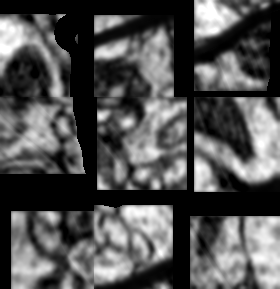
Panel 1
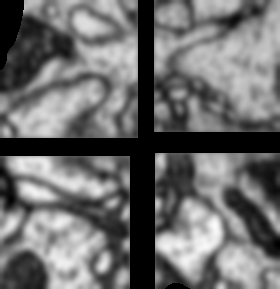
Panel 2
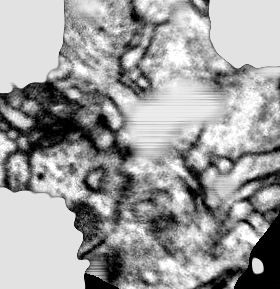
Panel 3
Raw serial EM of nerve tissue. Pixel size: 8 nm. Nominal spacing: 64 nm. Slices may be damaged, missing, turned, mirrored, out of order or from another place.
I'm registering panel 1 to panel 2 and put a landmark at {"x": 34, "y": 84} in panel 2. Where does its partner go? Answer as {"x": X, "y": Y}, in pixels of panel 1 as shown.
{"x": 237, "y": 74}

